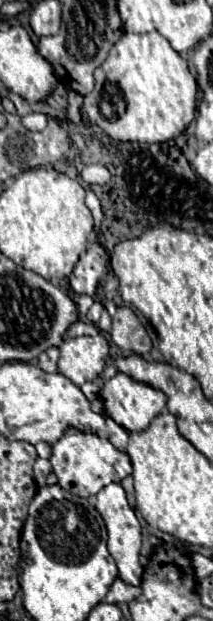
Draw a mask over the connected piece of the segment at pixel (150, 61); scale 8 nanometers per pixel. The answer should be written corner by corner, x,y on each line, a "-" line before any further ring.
157,31
135,35
125,33
119,43
111,49
109,57
101,65
105,81
99,85
99,93
89,93
83,103
83,113
91,123
99,125
115,141
137,141
137,143
165,143
177,139
193,121
197,109
197,81
189,71
187,61
169,45
169,41

